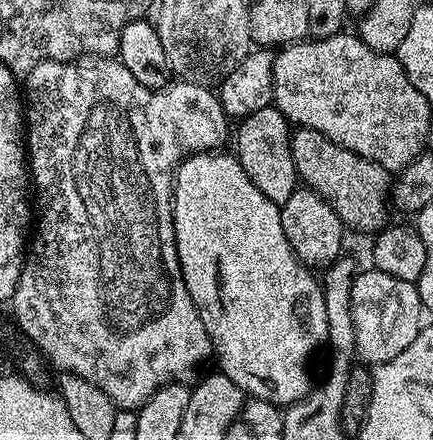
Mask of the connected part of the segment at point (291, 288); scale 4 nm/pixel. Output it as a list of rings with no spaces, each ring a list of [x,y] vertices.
[[[205,152],[203,154],[190,154],[176,168],[174,181],[172,183],[172,223],[174,224],[174,236],[176,237],[176,251],[178,252],[178,264],[182,272],[182,280],[186,284],[186,292],[194,300],[198,312],[202,316],[202,324],[212,341],[212,349],[215,357],[220,357],[219,369],[245,395],[261,398],[267,402],[273,402],[275,406],[287,408],[292,403],[302,400],[314,385],[314,378],[308,375],[308,361],[312,353],[319,346],[323,347],[328,341],[328,325],[326,324],[326,304],[324,303],[323,285],[311,274],[309,267],[301,262],[299,256],[290,248],[286,240],[286,232],[282,232],[282,216],[280,206],[271,202],[246,176],[240,159],[235,153],[228,152]]]

